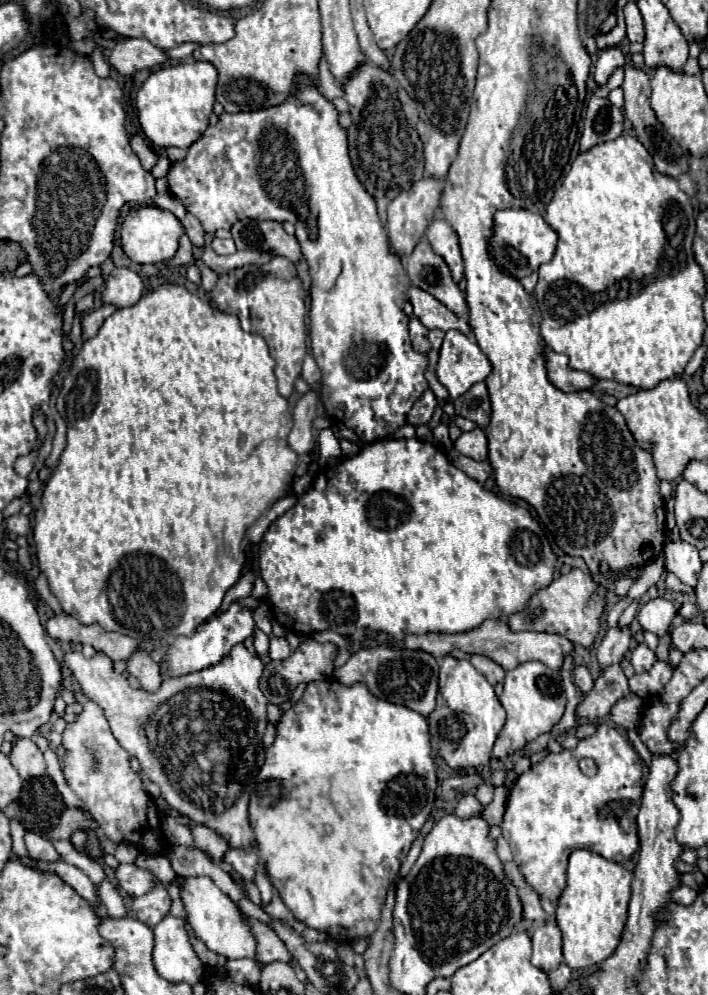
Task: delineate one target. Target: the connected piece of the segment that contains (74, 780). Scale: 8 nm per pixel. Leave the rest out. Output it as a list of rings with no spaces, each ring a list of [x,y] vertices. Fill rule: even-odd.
[[[76,694],[76,702],[80,702],[84,706],[84,710],[82,710],[82,714],[78,716],[78,720],[74,724],[66,726],[66,730],[62,734],[62,746],[66,748],[64,778],[66,778],[68,786],[88,806],[90,814],[96,818],[96,822],[100,824],[100,828],[106,832],[108,838],[112,838],[114,842],[134,844],[140,850],[146,850],[146,852],[152,852],[152,854],[160,852],[162,850],[162,828],[160,828],[158,810],[156,810],[152,798],[146,794],[146,790],[142,786],[142,780],[130,768],[132,756],[114,738],[104,712],[88,696]]]

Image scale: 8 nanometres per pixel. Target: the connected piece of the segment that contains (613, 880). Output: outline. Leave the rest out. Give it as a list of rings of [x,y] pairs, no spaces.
[[[574,850],[568,862],[568,884],[558,898],[556,922],[564,936],[564,962],[572,970],[586,970],[606,960],[616,950],[630,902],[632,872],[624,866],[604,860],[588,850]]]

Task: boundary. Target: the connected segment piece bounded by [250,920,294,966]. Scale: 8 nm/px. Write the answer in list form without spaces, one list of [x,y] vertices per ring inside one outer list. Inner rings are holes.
[[[250,920],[252,928],[254,928],[254,936],[258,942],[256,948],[256,960],[262,964],[270,964],[270,962],[284,962],[290,964],[294,962],[294,956],[288,952],[286,944],[274,934],[274,930],[270,930],[266,924],[258,922],[258,920]]]

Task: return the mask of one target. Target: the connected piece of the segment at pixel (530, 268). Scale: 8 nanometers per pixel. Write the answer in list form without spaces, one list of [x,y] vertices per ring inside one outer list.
[[[498,210],[494,216],[494,236],[490,240],[490,252],[502,270],[510,272],[514,278],[522,280],[538,270],[542,262],[550,262],[556,250],[558,236],[548,226],[548,222],[530,210]]]

